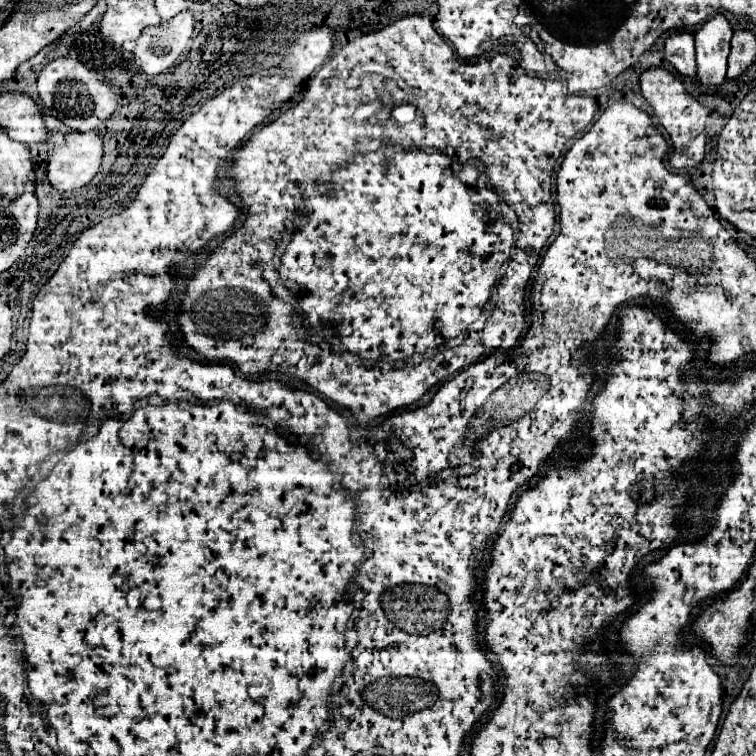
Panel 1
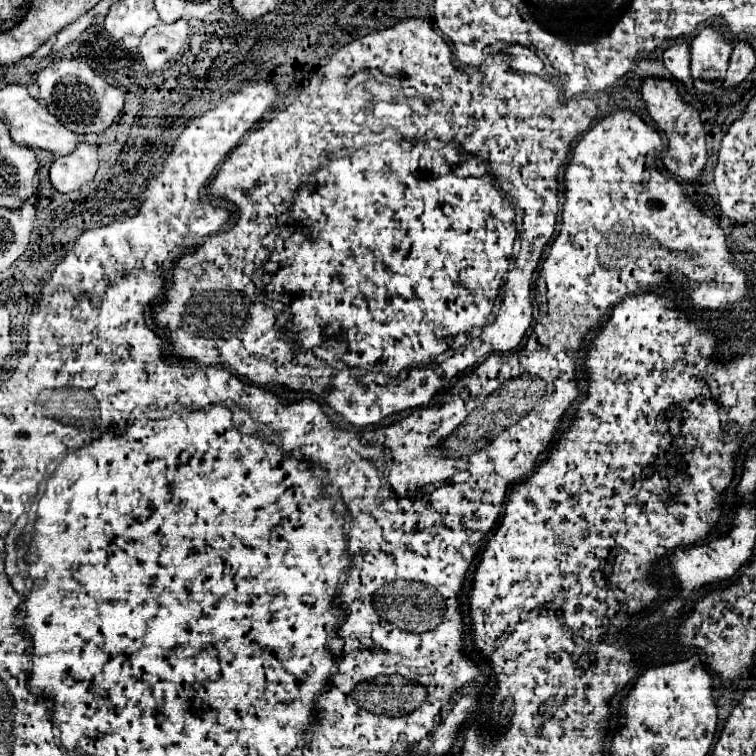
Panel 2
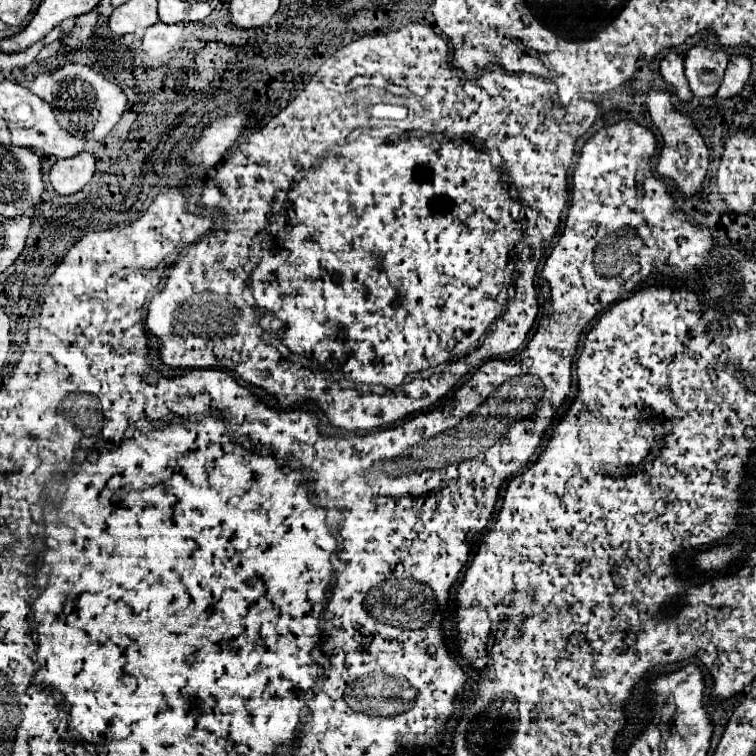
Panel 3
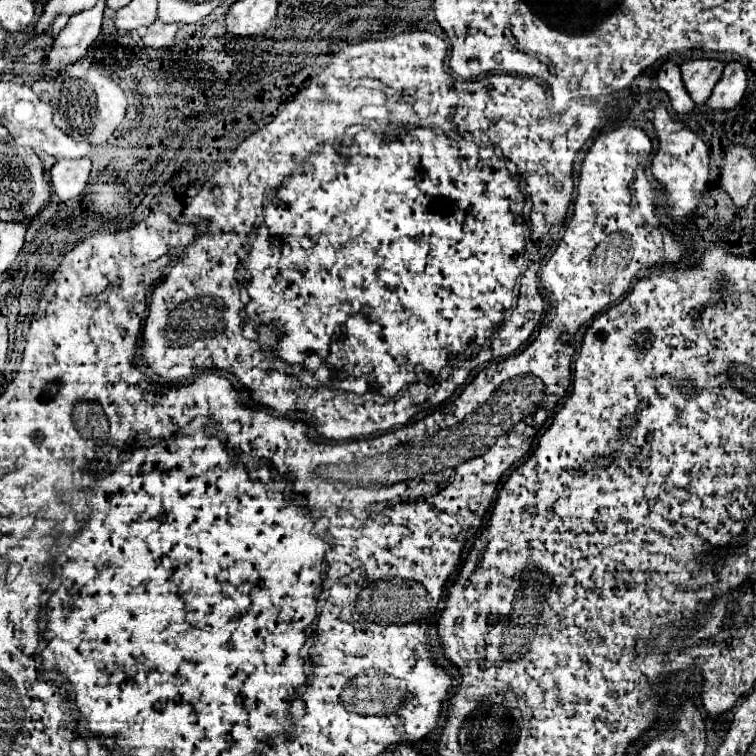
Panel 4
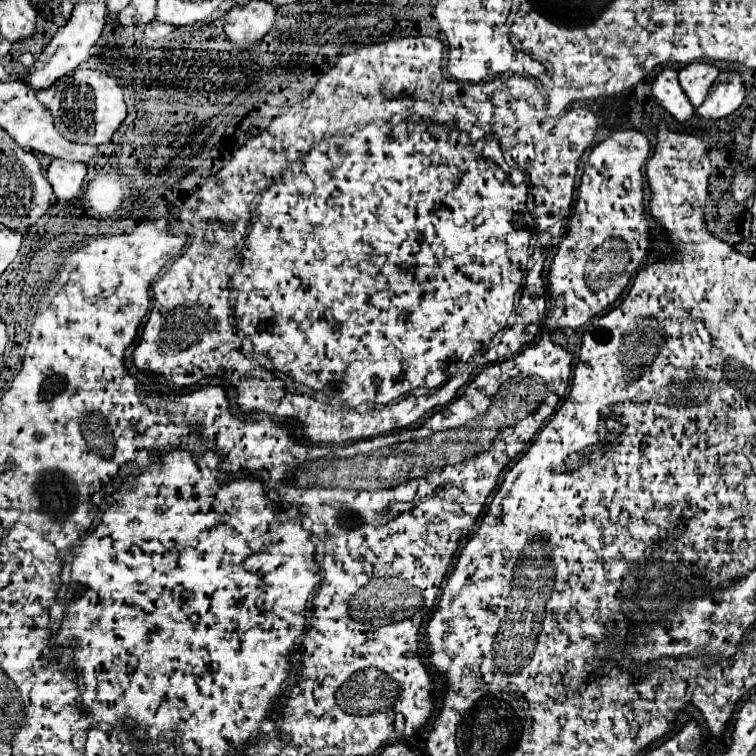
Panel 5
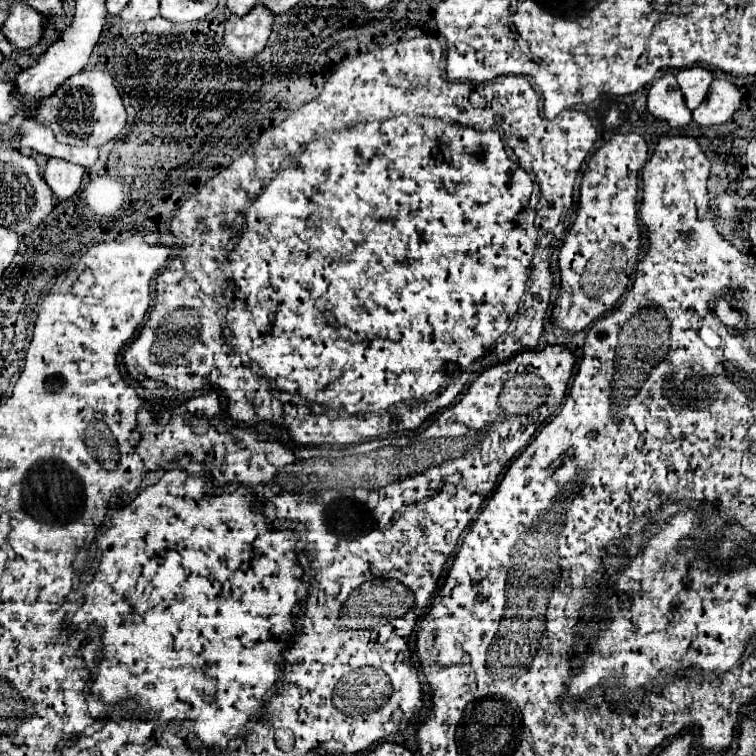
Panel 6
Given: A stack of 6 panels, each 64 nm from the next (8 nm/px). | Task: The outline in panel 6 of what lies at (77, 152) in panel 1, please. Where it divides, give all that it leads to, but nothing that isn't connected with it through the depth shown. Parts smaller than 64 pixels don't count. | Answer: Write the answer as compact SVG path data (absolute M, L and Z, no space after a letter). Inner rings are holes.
M50 158L44 168L44 180L60 200L66 200L76 194L82 176L84 176L84 168L60 158Z

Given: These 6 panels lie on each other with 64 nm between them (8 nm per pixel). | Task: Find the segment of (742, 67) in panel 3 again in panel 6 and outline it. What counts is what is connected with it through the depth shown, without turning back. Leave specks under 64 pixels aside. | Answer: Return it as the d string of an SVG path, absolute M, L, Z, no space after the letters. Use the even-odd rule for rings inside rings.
M716 78L708 90L706 100L692 112L692 120L700 126L718 126L732 118L740 108L740 90L724 78Z

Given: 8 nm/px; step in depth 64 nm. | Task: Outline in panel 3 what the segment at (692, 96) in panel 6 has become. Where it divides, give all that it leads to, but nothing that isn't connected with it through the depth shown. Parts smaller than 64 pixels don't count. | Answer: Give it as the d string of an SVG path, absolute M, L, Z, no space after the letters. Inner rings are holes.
M694 46L684 60L684 74L688 78L692 94L698 98L714 96L724 76L726 64L728 64L726 52Z

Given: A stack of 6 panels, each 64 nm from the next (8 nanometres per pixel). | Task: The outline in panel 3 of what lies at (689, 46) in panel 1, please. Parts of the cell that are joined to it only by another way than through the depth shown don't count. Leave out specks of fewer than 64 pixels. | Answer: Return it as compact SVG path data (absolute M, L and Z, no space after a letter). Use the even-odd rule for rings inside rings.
M668 52L660 62L660 74L668 86L674 88L678 100L690 102L692 90L688 88L688 80L684 80L684 58L676 52Z

